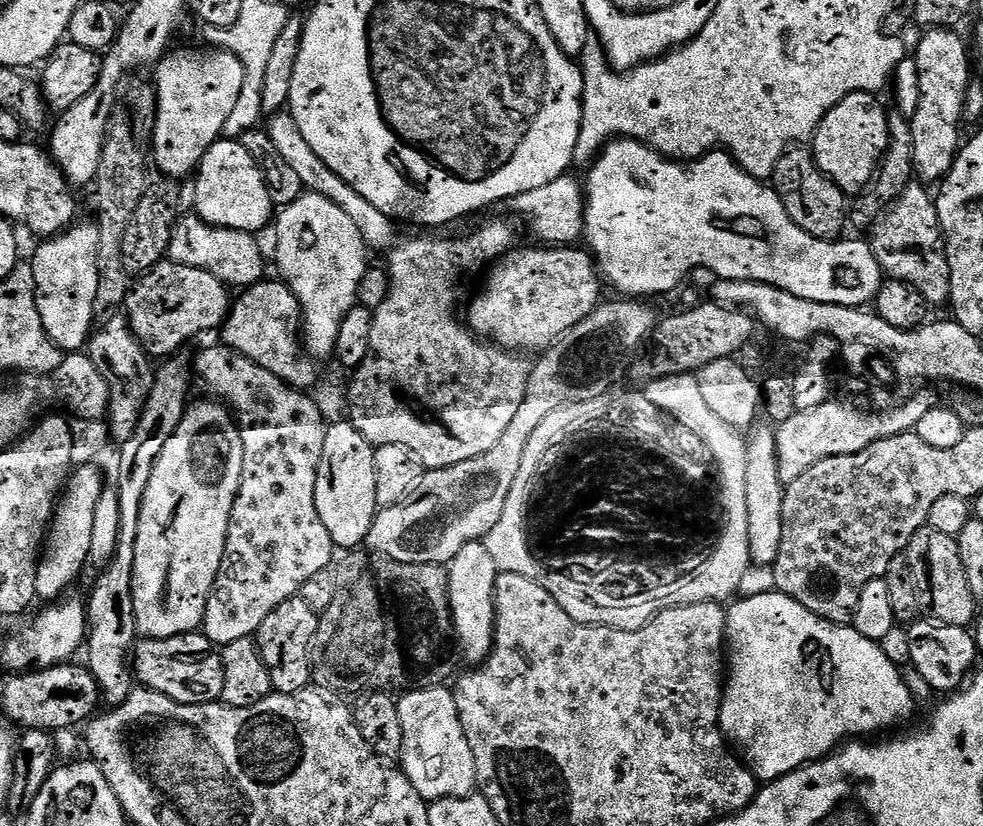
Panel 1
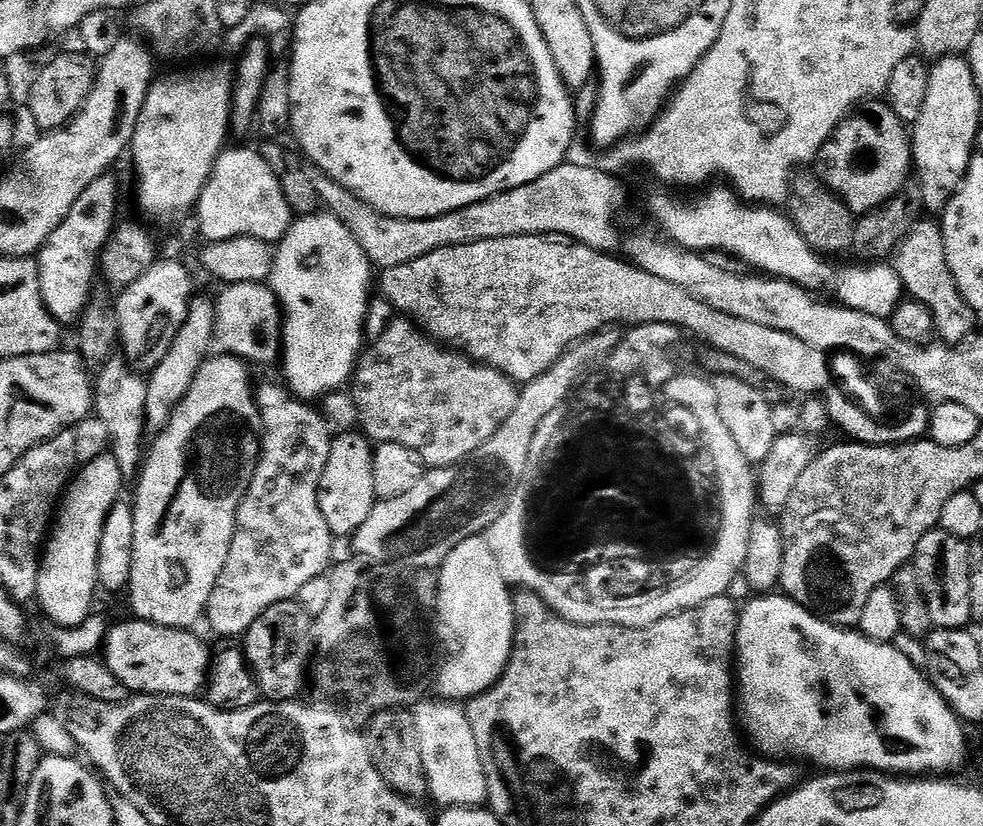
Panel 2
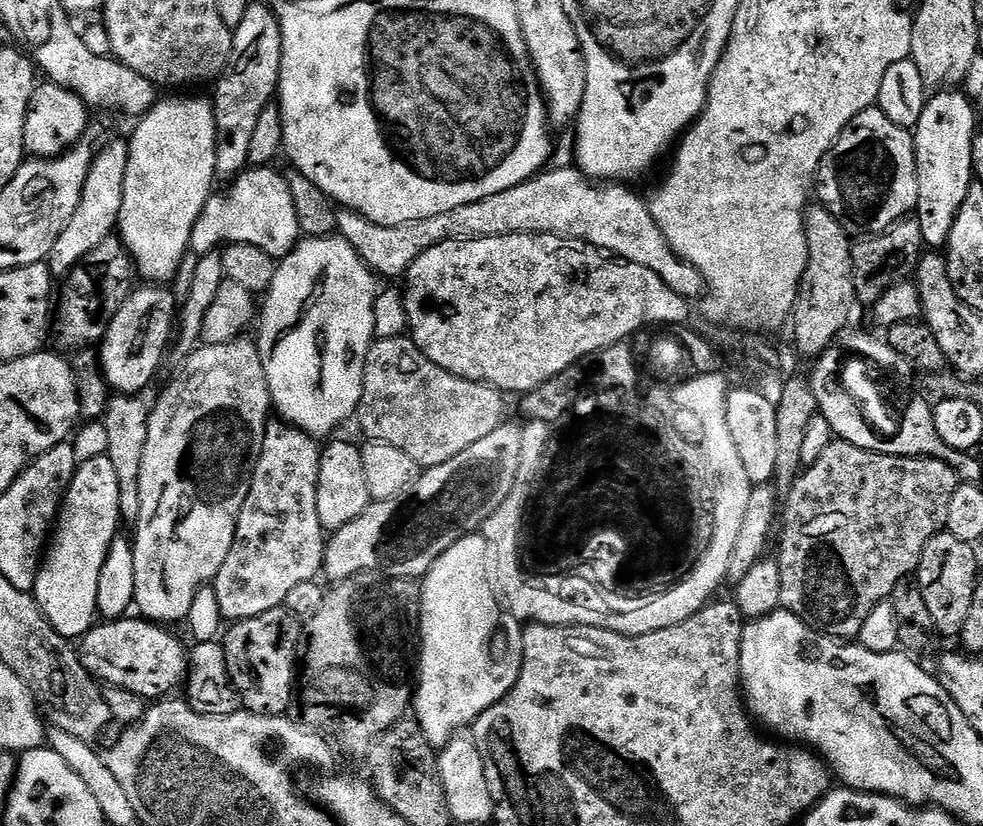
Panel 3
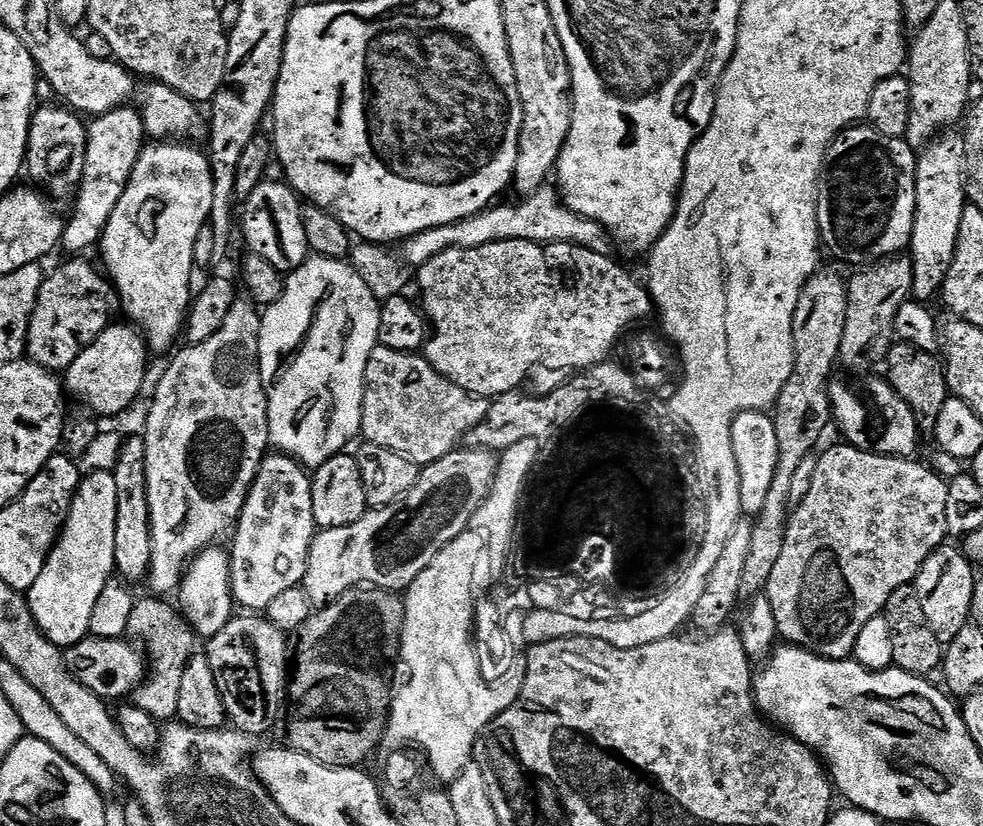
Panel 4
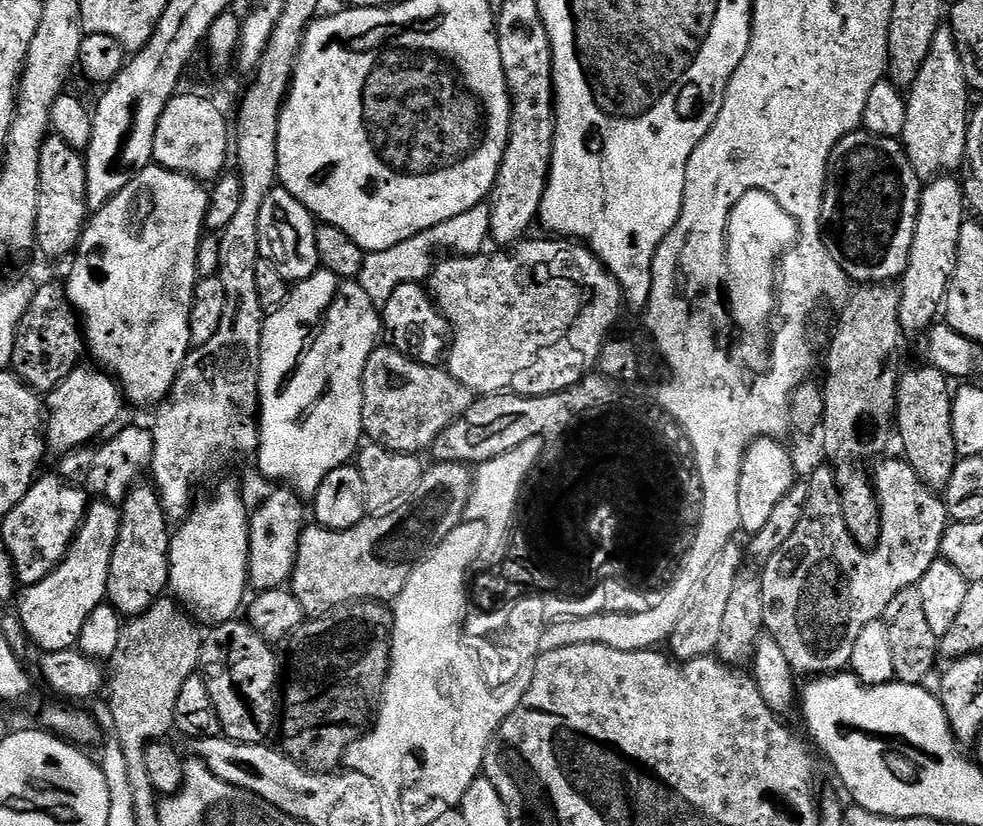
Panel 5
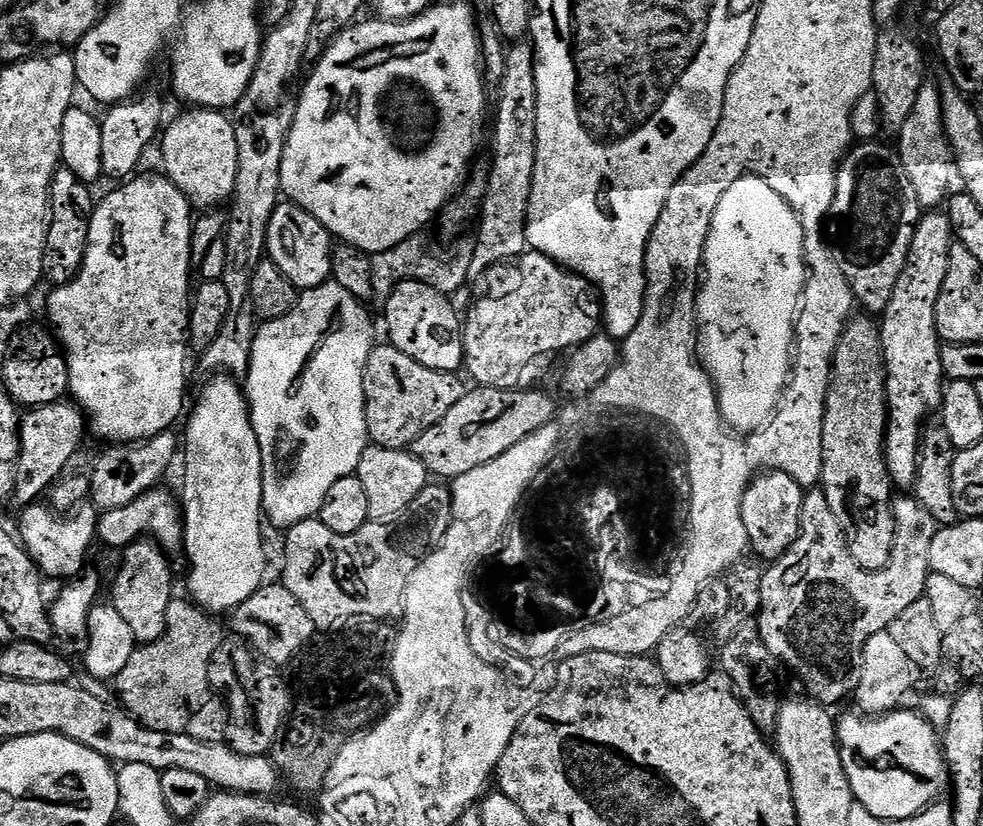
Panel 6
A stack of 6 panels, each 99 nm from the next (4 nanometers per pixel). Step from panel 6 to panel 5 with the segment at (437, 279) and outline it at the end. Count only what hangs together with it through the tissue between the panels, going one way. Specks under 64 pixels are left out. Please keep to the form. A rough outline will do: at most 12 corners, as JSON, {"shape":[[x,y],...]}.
{"shape":[[489,203],[365,253],[357,283],[377,311],[432,275],[436,252],[479,255]]}

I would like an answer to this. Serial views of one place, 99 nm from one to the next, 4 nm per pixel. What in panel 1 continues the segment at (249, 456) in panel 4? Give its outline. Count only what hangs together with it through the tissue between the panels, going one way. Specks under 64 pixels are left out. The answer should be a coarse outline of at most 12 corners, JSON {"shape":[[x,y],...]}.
{"shape":[[195,401],[154,468],[137,633],[203,625],[244,481],[240,425]]}

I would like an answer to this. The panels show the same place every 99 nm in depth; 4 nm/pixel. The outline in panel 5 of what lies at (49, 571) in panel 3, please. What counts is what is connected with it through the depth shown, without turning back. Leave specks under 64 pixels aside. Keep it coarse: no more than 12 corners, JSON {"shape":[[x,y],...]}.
{"shape":[[89,503],[61,564],[19,593],[41,653],[79,645],[108,595],[120,514]]}

